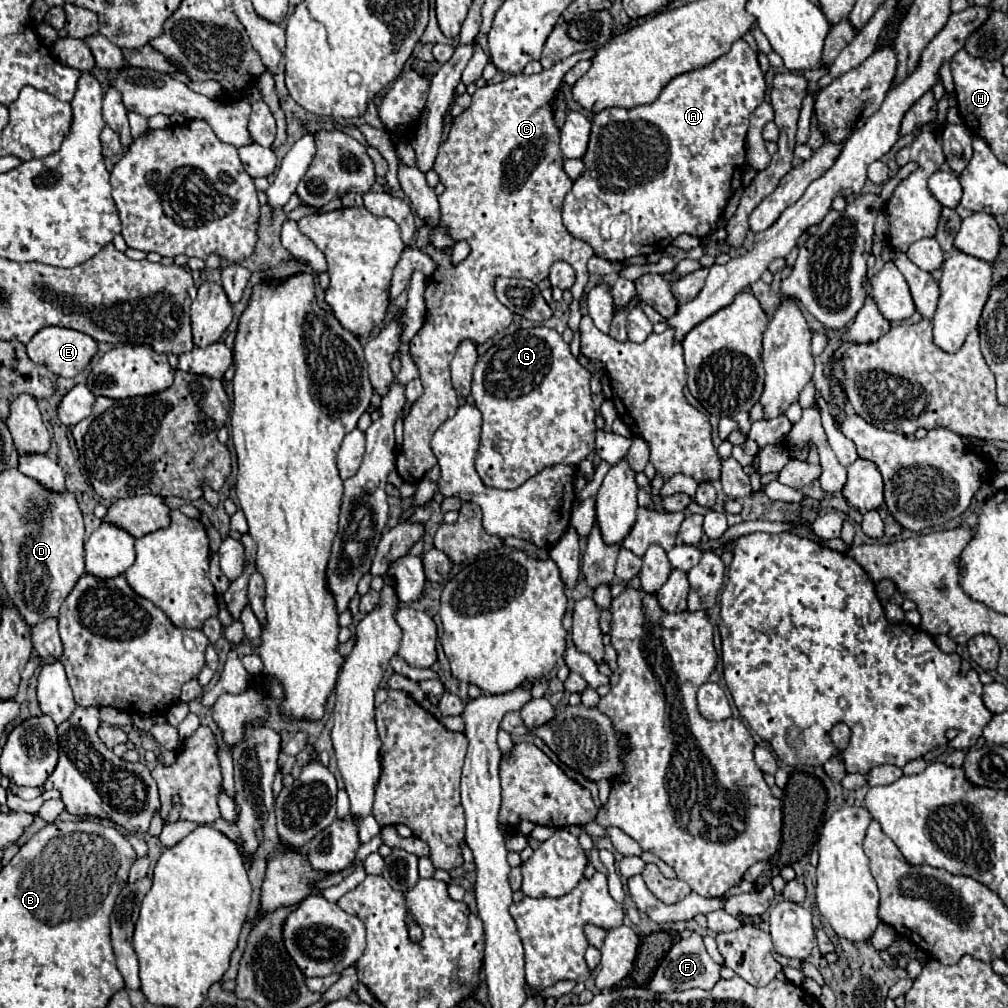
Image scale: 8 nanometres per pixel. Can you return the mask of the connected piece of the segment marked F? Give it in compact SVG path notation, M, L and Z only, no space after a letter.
M694 932L690 938L678 940L668 950L668 954L658 964L652 980L648 982L648 988L652 992L674 992L674 990L688 990L688 988L704 988L704 990L710 990L710 988L714 988L714 984L718 980L720 980L720 966L706 952L704 942L702 942L702 936Z

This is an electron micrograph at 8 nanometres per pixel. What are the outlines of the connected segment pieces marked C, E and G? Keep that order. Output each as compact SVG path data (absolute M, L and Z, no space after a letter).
M594 50L576 52L568 58L564 58L560 64L554 64L552 68L540 72L540 74L512 74L506 80L498 84L488 84L484 88L478 88L472 96L472 104L468 110L464 110L460 116L454 118L448 138L440 144L438 156L434 162L434 170L440 176L440 182L444 184L444 192L438 196L440 202L440 220L438 224L446 228L446 234L454 240L466 240L470 246L470 254L460 262L452 264L452 254L448 250L440 250L430 244L428 234L428 222L422 220L418 232L416 232L416 248L428 254L436 262L436 270L432 276L428 276L426 290L424 290L424 302L426 302L426 320L420 332L410 340L410 356L414 364L420 370L420 380L424 384L424 394L412 404L410 412L404 419L403 442L401 450L396 454L396 470L400 478L408 484L418 484L424 474L436 464L436 456L430 448L432 434L440 424L450 420L456 410L456 390L450 382L450 362L454 358L454 352L462 340L472 340L474 344L484 344L486 340L494 338L498 332L510 326L512 312L500 304L500 300L494 294L494 282L496 277L524 278L532 282L542 282L548 278L550 266L556 260L568 262L576 270L576 284L572 288L572 294L576 302L580 300L584 286L588 282L588 270L586 262L594 256L594 250L584 240L574 238L562 224L562 202L564 196L572 190L572 180L564 172L564 158L560 150L560 132L552 120L552 106L550 100L556 96L556 92L562 86L564 74L580 60L590 60L594 56Z
M42 328L26 346L34 364L46 366L56 376L74 378L92 360L98 350L98 342L72 328Z
M546 326L518 330L498 340L482 358L478 358L472 380L472 398L482 412L482 436L476 456L476 472L492 488L518 488L528 478L548 466L578 466L594 452L596 410L590 394L590 372L574 358L570 344Z

